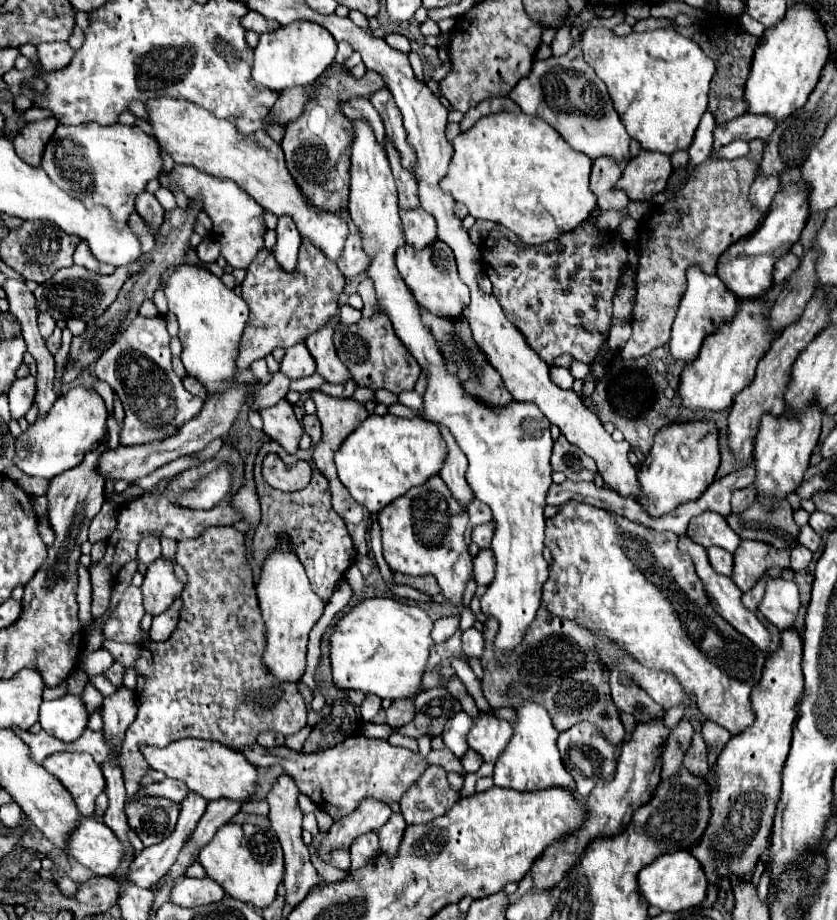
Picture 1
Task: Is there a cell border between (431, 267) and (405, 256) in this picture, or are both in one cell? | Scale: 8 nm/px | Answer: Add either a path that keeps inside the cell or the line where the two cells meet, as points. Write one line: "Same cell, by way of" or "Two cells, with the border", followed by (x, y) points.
Same cell, by way of (417, 270)

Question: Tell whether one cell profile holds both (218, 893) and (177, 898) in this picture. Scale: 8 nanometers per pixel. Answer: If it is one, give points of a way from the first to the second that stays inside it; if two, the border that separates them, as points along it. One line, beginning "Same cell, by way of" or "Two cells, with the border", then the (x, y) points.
Same cell, by way of (216, 891), (190, 888)

